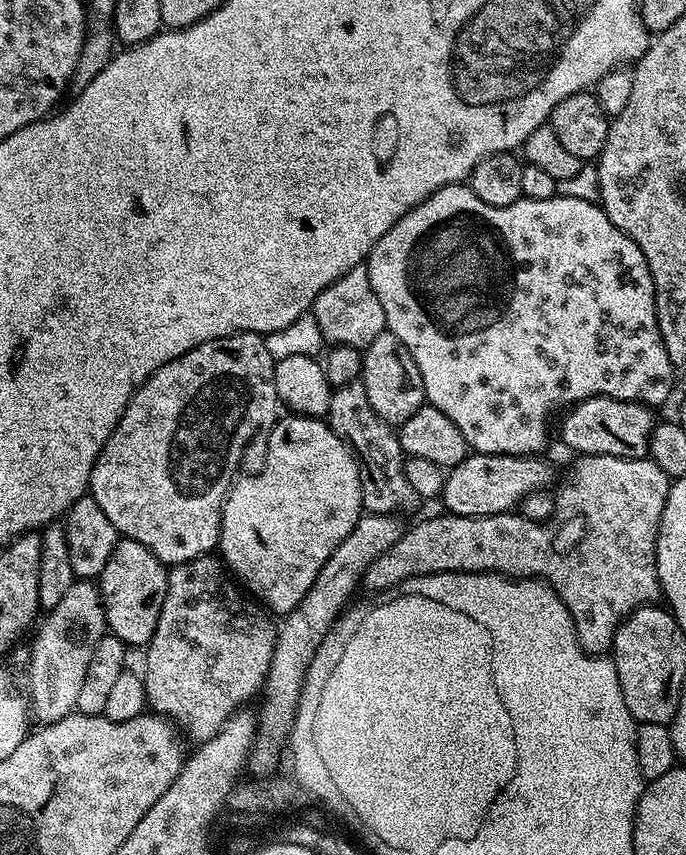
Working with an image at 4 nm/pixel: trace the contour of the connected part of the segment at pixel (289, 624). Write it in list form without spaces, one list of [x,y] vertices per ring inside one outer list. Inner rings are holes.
[[[361,515],[359,522],[346,534],[346,538],[326,558],[326,566],[318,570],[318,578],[314,578],[314,586],[306,590],[306,598],[294,606],[279,621],[276,630],[276,645],[274,658],[264,680],[262,697],[264,705],[258,708],[258,723],[256,725],[256,743],[248,756],[247,771],[253,777],[269,777],[277,771],[280,764],[280,751],[285,751],[286,741],[292,735],[292,724],[296,720],[296,707],[300,704],[300,691],[304,688],[304,680],[308,677],[308,667],[314,654],[320,649],[324,637],[332,631],[336,621],[349,607],[348,599],[361,587],[366,570],[378,554],[386,554],[400,535],[406,531],[405,525],[400,525],[401,517]]]

